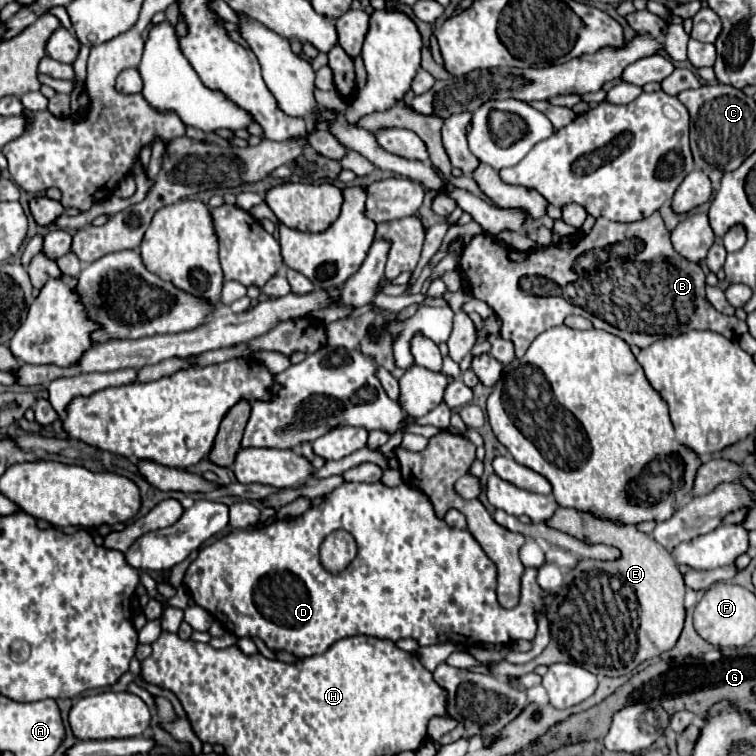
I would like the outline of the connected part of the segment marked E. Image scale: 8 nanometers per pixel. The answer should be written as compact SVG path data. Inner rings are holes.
M557 509L547 525L577 539L615 545L621 549L621 559L583 559L577 569L569 571L555 601L549 605L547 619L551 641L543 653L525 665L513 665L507 661L489 663L487 669L491 675L521 677L531 673L537 665L573 663L597 677L623 677L643 661L659 657L677 645L685 625L685 585L675 559L665 547L661 547L651 535L639 531L637 525L617 525L609 519L599 519L577 509Z

